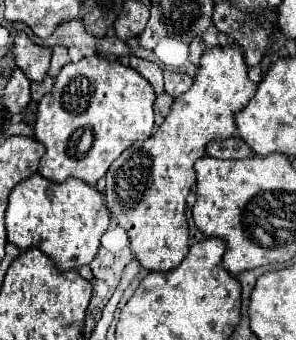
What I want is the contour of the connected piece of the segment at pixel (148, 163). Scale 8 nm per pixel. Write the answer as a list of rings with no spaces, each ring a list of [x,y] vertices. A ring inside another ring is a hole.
[[[215,45],[215,47],[207,49],[201,55],[201,63],[199,63],[193,87],[173,101],[169,115],[157,127],[155,135],[151,135],[149,139],[145,139],[141,143],[127,147],[121,153],[121,157],[109,167],[109,171],[105,175],[105,181],[107,181],[105,199],[107,199],[109,211],[115,217],[115,221],[121,227],[127,229],[131,249],[145,269],[169,271],[185,259],[187,249],[189,249],[189,245],[187,245],[189,235],[187,235],[187,219],[185,219],[185,199],[187,199],[191,187],[195,185],[195,177],[197,177],[193,163],[199,157],[205,155],[207,141],[221,139],[221,137],[223,139],[233,137],[233,133],[235,133],[233,115],[239,109],[243,109],[257,91],[257,83],[253,83],[249,79],[247,71],[249,71],[249,67],[245,65],[245,57],[237,49],[237,45],[225,45],[225,47]]]

